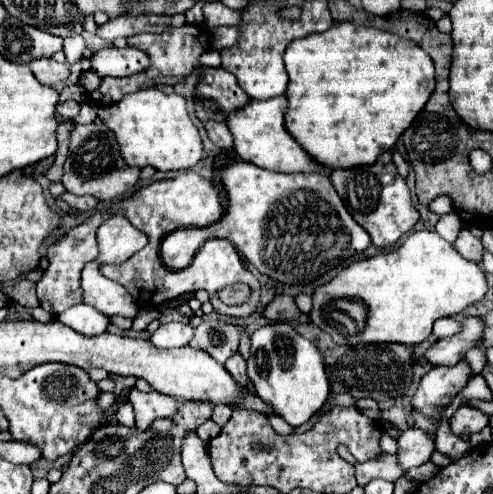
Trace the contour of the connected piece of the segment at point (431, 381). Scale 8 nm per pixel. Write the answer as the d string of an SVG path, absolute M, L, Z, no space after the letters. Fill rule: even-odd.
M461 360L455 366L433 366L419 382L411 406L423 416L433 416L441 414L451 400L463 390L467 380L471 378L471 370Z

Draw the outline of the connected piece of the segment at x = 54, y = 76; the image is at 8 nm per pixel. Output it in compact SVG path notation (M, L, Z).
M39 58L31 62L31 70L35 74L35 78L43 84L59 84L65 82L69 78L69 66L67 64L59 64L53 58Z

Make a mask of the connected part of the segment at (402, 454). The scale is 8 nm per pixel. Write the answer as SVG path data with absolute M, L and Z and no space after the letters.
M409 428L397 438L397 464L407 472L413 466L429 462L433 450L435 444L423 430Z

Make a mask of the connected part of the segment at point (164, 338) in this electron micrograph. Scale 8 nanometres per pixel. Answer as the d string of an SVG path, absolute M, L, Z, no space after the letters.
M169 322L169 324L161 324L151 334L149 340L157 348L177 348L177 346L187 346L191 338L193 338L193 326L181 322Z

